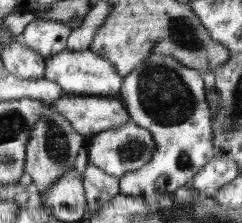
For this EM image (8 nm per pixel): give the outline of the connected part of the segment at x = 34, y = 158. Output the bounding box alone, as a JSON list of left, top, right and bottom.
[25,103,83,203]

